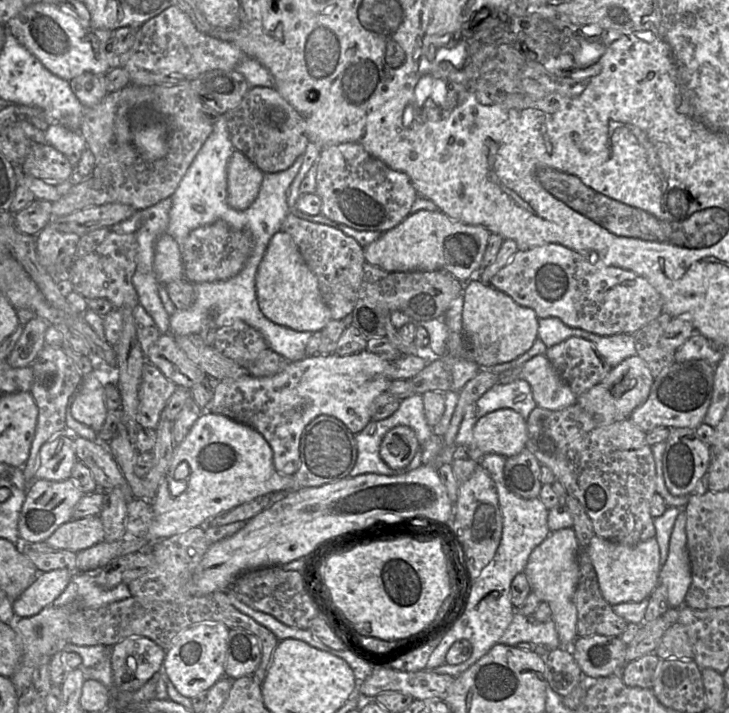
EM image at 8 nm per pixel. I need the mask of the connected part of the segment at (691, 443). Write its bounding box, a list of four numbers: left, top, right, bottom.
[663,428,710,496]

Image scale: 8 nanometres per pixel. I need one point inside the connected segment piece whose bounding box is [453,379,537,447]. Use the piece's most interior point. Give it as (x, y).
(517, 395)

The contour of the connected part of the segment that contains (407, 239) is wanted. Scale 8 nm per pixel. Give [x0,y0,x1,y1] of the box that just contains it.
[363,210,489,283]

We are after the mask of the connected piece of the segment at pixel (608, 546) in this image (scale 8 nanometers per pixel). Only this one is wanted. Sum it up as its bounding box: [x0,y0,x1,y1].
[587,535,660,605]

